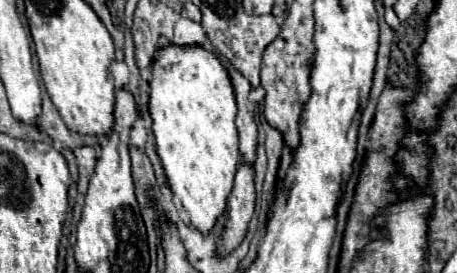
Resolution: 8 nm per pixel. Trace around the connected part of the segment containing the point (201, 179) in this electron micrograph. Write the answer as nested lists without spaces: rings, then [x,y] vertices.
[[[175,47],[163,49],[161,57],[153,63],[153,79],[149,83],[149,111],[153,119],[153,133],[157,143],[157,155],[169,179],[173,195],[181,201],[189,215],[189,221],[199,231],[213,231],[215,223],[225,215],[227,199],[233,189],[235,171],[239,165],[239,143],[235,129],[235,95],[231,79],[221,61],[203,47]]]

